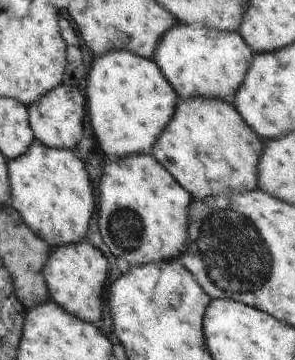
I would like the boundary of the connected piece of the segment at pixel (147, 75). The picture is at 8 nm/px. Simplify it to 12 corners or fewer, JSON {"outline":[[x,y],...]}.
{"outline":[[93,58],[87,114],[107,159],[151,156],[179,99],[153,59]]}

